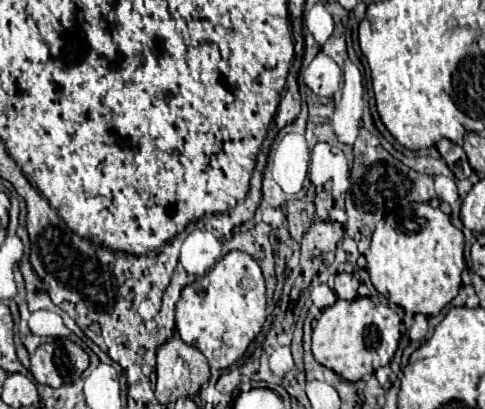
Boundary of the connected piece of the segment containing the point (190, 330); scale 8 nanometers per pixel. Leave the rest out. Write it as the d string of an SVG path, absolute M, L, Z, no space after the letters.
M229 251L203 277L183 287L175 329L187 345L195 345L207 357L213 369L227 369L243 357L249 343L259 335L267 319L265 307L265 279L259 263L243 251Z

